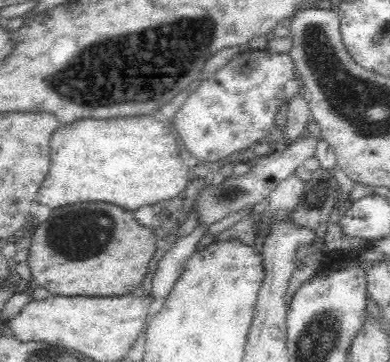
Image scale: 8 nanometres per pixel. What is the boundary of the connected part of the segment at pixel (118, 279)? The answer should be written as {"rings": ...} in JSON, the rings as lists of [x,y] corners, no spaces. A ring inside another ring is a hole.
{"rings":[[[105,202],[67,204],[54,208],[48,218],[31,232],[28,240],[28,260],[24,266],[30,271],[31,279],[53,296],[105,297],[130,294],[145,280],[158,244],[153,230],[141,226],[131,212]]]}

